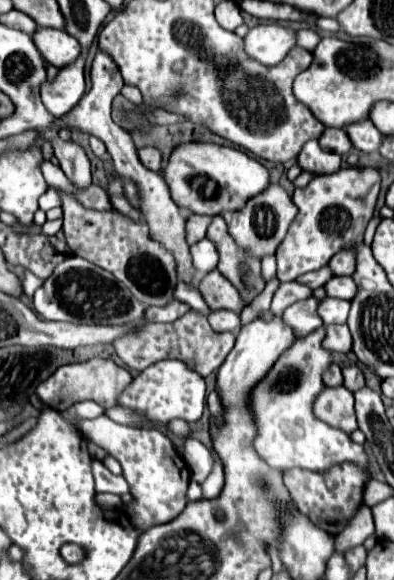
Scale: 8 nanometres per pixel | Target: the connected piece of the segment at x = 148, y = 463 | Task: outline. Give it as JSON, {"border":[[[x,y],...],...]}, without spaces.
{"border":[[[101,415],[91,421],[81,421],[79,429],[89,441],[107,449],[107,453],[121,463],[123,477],[127,479],[133,495],[133,501],[125,505],[125,513],[129,515],[135,527],[149,529],[153,525],[169,523],[185,509],[187,505],[185,491],[189,485],[189,477],[187,471],[177,465],[177,453],[167,437],[163,437],[159,431],[119,425],[111,421],[107,415]]]}

